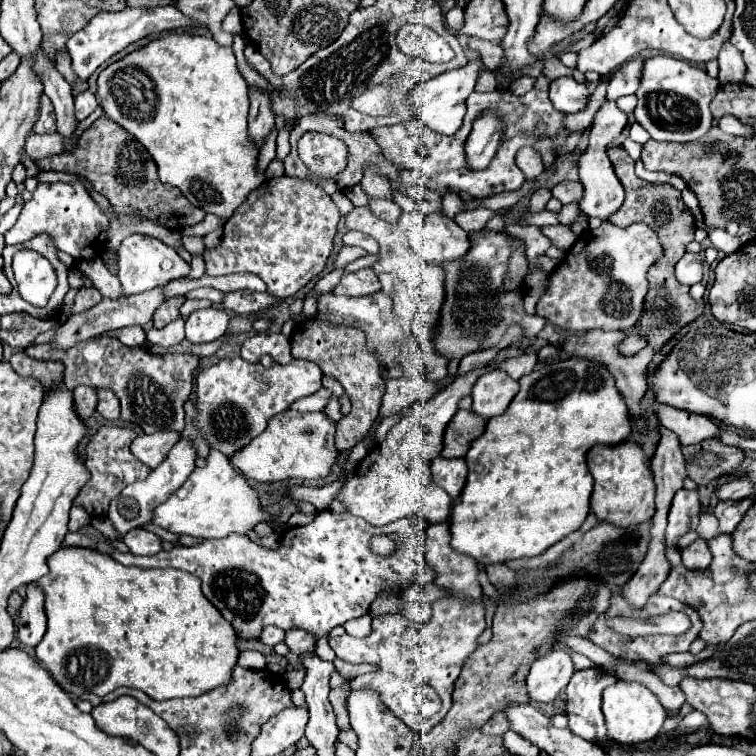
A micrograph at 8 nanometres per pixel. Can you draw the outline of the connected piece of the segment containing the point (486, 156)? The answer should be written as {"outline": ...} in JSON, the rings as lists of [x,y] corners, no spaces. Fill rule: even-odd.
{"outline":[[[486,113],[476,119],[474,129],[466,141],[466,155],[472,169],[484,169],[490,165],[498,143],[502,137],[502,123],[492,115]]]}

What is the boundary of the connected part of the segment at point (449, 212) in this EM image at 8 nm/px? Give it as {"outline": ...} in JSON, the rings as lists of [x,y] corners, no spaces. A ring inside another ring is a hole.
{"outline":[[[452,193],[444,195],[442,205],[444,205],[444,215],[450,217],[450,219],[460,213],[460,211],[464,211],[464,201],[458,195],[452,195]]]}

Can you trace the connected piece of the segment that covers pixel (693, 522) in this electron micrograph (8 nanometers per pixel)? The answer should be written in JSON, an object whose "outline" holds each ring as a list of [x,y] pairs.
{"outline":[[[680,489],[674,495],[670,515],[668,515],[668,529],[666,529],[666,545],[676,547],[678,539],[684,533],[698,527],[698,515],[700,515],[700,499],[698,491]]]}

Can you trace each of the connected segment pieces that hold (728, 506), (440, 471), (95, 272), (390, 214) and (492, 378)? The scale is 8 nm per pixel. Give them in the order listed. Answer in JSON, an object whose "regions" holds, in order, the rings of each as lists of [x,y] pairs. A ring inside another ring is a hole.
{"regions":[[[[746,497],[746,499],[734,501],[734,503],[720,501],[714,507],[714,515],[720,521],[720,533],[730,535],[736,529],[736,525],[742,521],[742,517],[746,513],[746,507],[750,507],[752,503],[754,503],[754,497]]],[[[438,457],[432,461],[432,477],[434,481],[454,499],[458,501],[462,487],[466,485],[468,467],[464,459],[444,459]]],[[[94,257],[94,259],[84,259],[84,261],[78,261],[78,269],[92,279],[94,287],[98,287],[98,291],[102,291],[102,295],[106,299],[122,299],[122,287],[118,283],[118,277],[112,275],[108,271],[108,267],[102,263],[100,257]]],[[[370,199],[370,211],[384,219],[386,223],[398,223],[398,217],[400,217],[400,207],[394,203],[394,201],[386,201],[386,199]]],[[[494,369],[484,373],[472,389],[472,411],[484,419],[502,415],[514,395],[518,393],[518,381],[510,379],[504,371]]]]}

